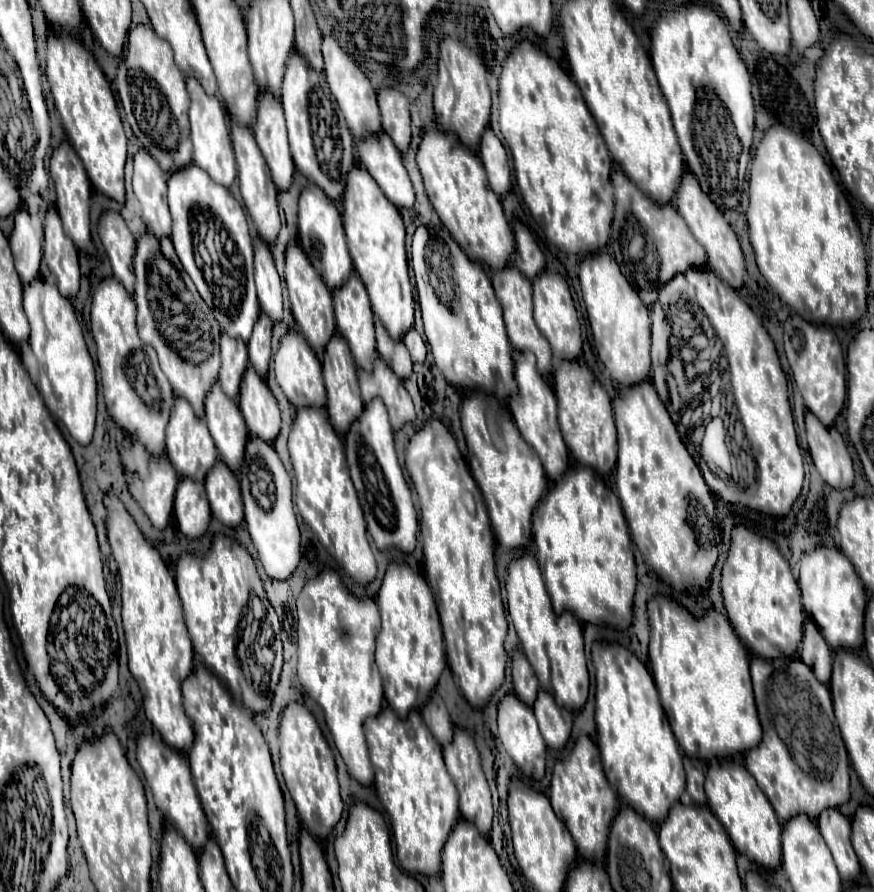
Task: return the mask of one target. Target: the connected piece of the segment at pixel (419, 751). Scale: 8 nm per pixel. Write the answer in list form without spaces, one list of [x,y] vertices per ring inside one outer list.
[[[386,706],[378,716],[366,720],[364,730],[366,730],[370,762],[376,774],[374,788],[392,822],[398,862],[406,872],[420,872],[424,876],[434,876],[440,872],[440,854],[442,854],[444,842],[452,826],[458,822],[458,792],[454,792],[454,784],[446,772],[444,760],[442,760],[442,748],[434,740],[434,736],[426,732],[426,724],[422,724],[422,716],[416,710],[410,712],[406,720],[400,720],[398,716],[394,716],[394,710]]]

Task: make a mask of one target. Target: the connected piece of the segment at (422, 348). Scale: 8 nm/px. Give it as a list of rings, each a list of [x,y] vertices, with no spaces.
[[[412,328],[406,336],[404,336],[404,344],[412,356],[412,362],[424,362],[426,358],[426,344],[422,340],[422,336]]]

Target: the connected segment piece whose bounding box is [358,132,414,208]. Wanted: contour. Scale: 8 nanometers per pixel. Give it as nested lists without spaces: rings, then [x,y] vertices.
[[[382,132],[378,136],[370,136],[370,140],[362,140],[362,144],[358,144],[358,154],[362,166],[396,208],[414,206],[412,182],[390,136]]]

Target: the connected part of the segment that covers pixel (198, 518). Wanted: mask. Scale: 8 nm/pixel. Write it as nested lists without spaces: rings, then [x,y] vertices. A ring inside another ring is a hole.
[[[180,480],[178,482],[178,490],[176,490],[176,498],[174,498],[174,518],[176,518],[178,530],[188,540],[198,540],[206,532],[212,516],[210,516],[210,504],[206,504],[204,484],[194,484],[194,480]]]

